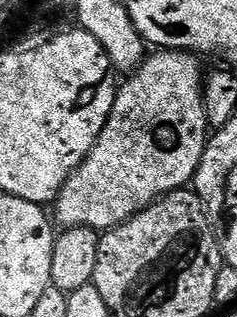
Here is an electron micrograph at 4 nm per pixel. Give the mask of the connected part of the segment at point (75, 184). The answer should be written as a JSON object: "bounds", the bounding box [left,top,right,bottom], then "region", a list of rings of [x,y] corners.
{"bounds":[63,50,209,232],"region":[[[166,50],[163,58],[157,58],[152,53],[144,57],[138,69],[130,75],[132,78],[116,89],[99,139],[82,159],[83,170],[71,178],[67,194],[63,194],[63,218],[67,218],[67,222],[91,222],[91,232],[106,232],[129,221],[148,206],[155,205],[164,196],[170,195],[167,194],[170,190],[192,181],[194,170],[209,141],[203,103],[205,70],[199,67],[195,58],[198,57],[186,50]]]}

